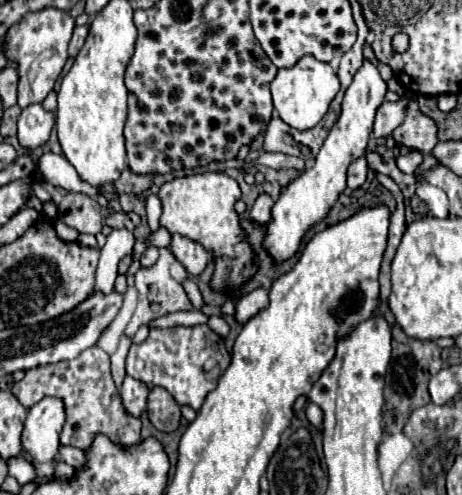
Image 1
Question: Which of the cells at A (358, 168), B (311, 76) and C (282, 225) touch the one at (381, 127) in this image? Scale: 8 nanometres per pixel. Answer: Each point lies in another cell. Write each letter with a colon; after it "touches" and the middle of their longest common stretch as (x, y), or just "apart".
A: apart
B: apart
C: touches (375, 115)

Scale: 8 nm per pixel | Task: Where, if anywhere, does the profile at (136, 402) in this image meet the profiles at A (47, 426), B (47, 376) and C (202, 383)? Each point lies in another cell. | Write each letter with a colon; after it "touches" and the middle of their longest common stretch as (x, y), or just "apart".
A: apart
B: touches (123, 405)
C: touches (137, 378)

